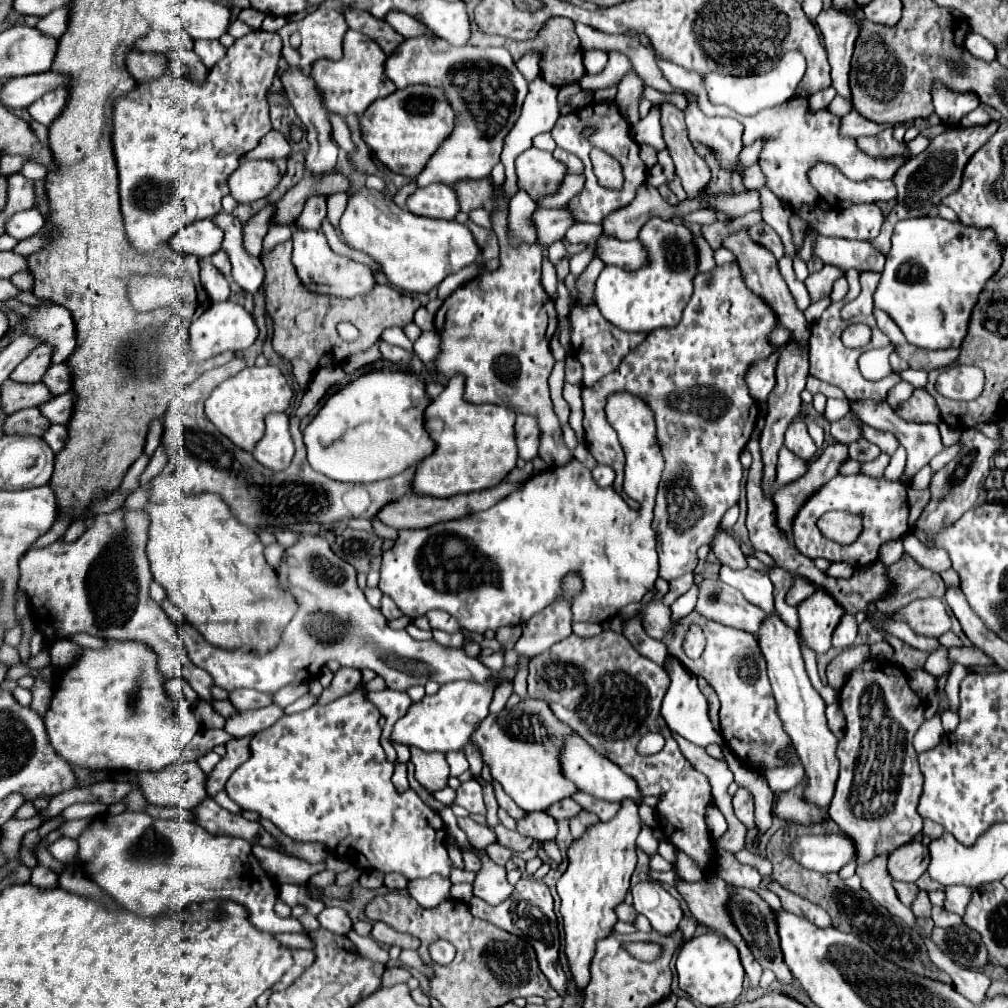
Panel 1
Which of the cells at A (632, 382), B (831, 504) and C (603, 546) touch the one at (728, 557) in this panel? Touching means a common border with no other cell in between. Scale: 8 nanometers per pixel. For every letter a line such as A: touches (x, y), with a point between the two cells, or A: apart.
A: touches (713, 538)
B: apart
C: apart

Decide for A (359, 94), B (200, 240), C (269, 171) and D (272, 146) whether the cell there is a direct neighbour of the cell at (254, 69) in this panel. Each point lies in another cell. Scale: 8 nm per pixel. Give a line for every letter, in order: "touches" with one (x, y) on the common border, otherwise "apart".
A: apart
B: touches (189, 224)
C: touches (228, 178)
D: touches (257, 144)

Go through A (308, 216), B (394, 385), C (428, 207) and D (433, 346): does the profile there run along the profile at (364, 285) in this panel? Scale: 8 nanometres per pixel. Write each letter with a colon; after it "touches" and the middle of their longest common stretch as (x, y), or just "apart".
A: touches (305, 228)
B: apart
C: apart
D: apart

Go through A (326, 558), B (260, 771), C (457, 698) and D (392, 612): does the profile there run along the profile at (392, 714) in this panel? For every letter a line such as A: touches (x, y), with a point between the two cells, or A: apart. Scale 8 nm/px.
A: touches (396, 690)
B: touches (383, 748)
C: touches (397, 720)
D: apart

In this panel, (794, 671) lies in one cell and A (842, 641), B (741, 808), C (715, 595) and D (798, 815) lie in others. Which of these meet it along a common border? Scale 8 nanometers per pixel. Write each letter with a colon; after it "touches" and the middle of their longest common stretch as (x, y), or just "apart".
A: apart
B: apart
C: touches (761, 624)
D: touches (810, 800)

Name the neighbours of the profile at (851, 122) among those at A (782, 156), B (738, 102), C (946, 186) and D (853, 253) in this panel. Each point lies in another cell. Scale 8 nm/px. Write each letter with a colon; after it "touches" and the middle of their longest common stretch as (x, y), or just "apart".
A: touches (842, 134)
B: apart
C: apart
D: apart

